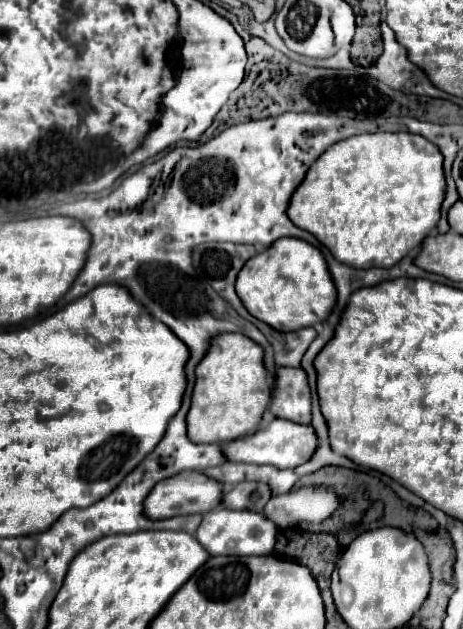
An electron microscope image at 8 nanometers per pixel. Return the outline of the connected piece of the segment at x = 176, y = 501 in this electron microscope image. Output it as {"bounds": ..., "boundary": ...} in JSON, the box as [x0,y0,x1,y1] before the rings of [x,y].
{"bounds":[143,471,225,519],"boundary":[[[181,471],[179,475],[163,479],[161,483],[157,483],[153,487],[151,495],[143,503],[145,515],[149,515],[149,519],[167,519],[167,517],[175,517],[175,515],[203,515],[221,505],[223,489],[225,489],[223,483],[209,479],[201,471]]]}

